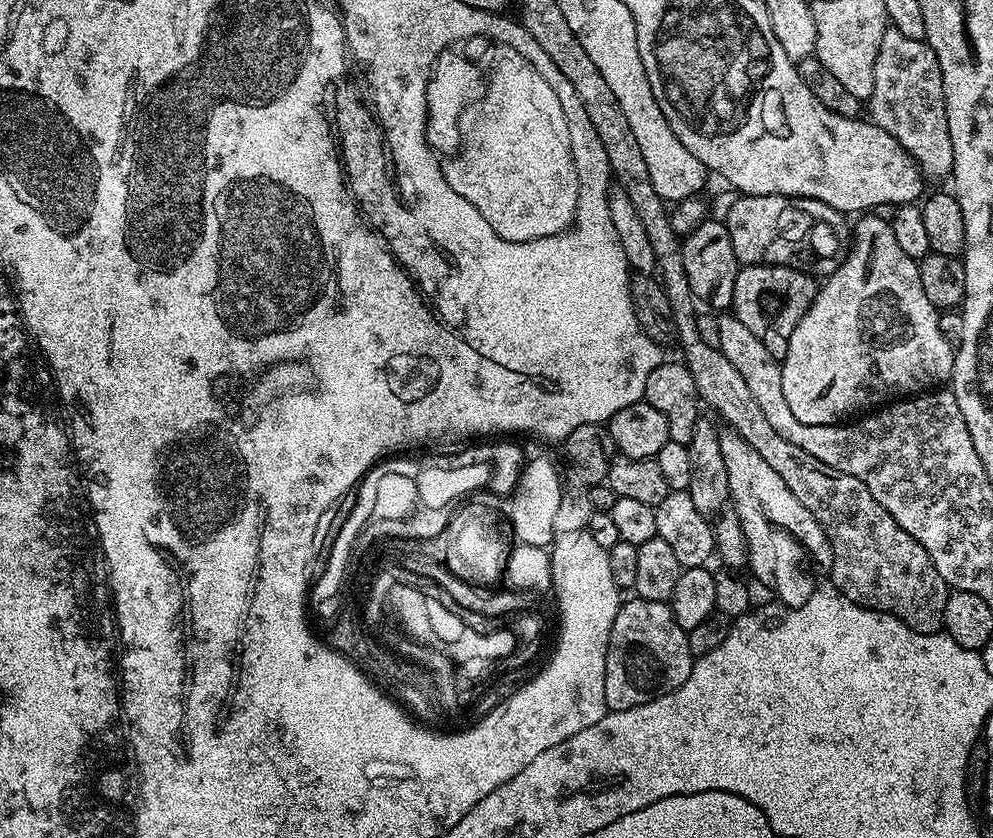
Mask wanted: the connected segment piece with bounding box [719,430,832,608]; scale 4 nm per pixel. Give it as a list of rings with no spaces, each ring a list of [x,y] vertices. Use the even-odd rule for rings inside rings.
[[[731,430],[719,435],[722,462],[726,462],[726,478],[730,482],[730,508],[742,524],[742,534],[746,534],[747,567],[770,591],[776,592],[779,603],[787,608],[802,606],[821,587],[820,579],[832,571],[828,535],[746,438]]]

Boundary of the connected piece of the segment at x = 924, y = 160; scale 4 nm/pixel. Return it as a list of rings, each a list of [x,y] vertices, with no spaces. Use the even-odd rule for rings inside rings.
[[[888,27],[874,62],[874,90],[866,102],[866,112],[873,124],[886,130],[908,151],[925,178],[932,181],[951,177],[954,146],[950,142],[942,74],[927,42],[906,38],[906,34]]]

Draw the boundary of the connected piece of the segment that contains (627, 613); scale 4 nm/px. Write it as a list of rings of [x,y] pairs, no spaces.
[[[625,599],[614,618],[606,654],[606,702],[611,711],[630,710],[659,696],[670,694],[690,678],[694,657],[688,645],[688,633],[674,618],[671,607],[662,600]]]

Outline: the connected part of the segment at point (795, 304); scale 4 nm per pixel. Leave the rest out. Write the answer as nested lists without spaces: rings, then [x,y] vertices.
[[[745,264],[741,267],[734,282],[731,311],[742,326],[747,326],[754,335],[764,338],[764,316],[760,316],[760,304],[764,304],[764,300],[760,300],[760,292],[784,292],[784,312],[780,312],[780,320],[776,320],[776,338],[787,338],[810,310],[818,293],[818,280],[807,271],[777,264]]]

